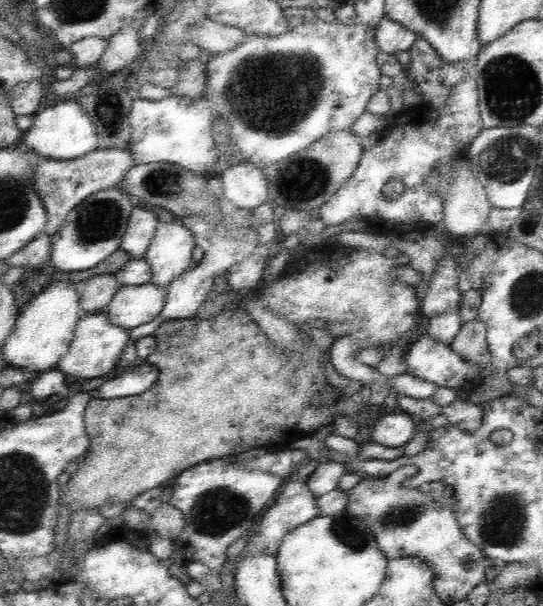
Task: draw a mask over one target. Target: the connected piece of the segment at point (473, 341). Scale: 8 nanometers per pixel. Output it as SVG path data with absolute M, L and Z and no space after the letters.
M479 319L463 323L460 332L450 343L457 357L478 369L490 368L490 348L487 342L487 328Z

